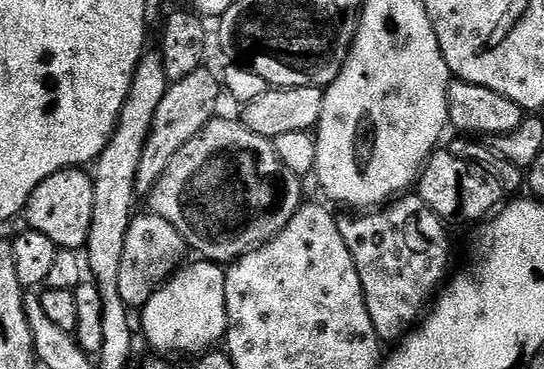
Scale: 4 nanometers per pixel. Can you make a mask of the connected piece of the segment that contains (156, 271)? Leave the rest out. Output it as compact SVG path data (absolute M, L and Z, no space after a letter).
M152 212L145 213L130 219L128 237L124 239L124 256L120 259L120 300L124 300L128 308L145 306L146 301L187 261L188 247L180 232L176 232L168 220Z

